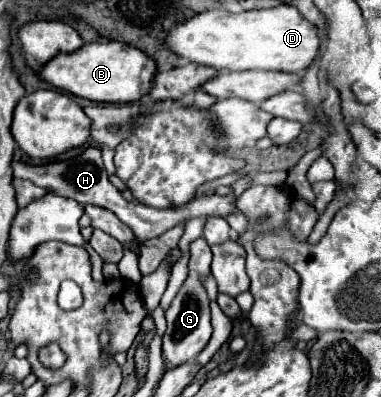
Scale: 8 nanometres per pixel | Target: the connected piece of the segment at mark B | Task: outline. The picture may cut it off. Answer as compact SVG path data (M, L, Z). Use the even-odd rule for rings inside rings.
M118 41L86 43L72 53L58 53L48 63L36 69L36 75L48 85L68 91L76 97L84 97L96 103L134 103L150 91L150 79L154 77L154 63L146 59L138 49L126 47ZM146 69L146 81L142 81Z

